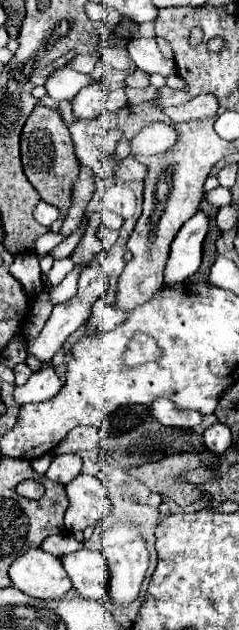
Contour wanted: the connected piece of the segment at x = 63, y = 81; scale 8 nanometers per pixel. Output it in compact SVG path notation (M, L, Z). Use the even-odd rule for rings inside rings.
M68 65L56 69L48 81L46 81L46 89L48 89L48 95L56 101L62 101L62 99L72 99L82 87L86 87L90 83L90 75L82 75L74 69L70 69Z

